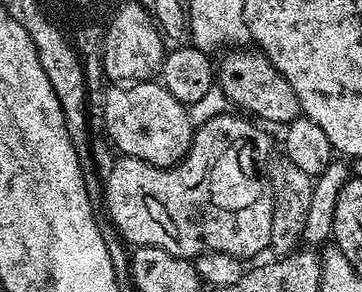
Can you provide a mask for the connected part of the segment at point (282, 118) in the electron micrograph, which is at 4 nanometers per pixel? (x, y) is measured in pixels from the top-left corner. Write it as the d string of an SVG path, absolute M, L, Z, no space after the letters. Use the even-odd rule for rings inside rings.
M233 48L221 61L218 61L218 86L228 97L229 102L240 108L237 110L261 122L269 121L269 123L264 122L269 126L287 127L292 121L297 121L302 116L298 95L294 95L294 87L286 83L283 75L269 63L263 53L255 48L252 48L253 50L248 48Z

